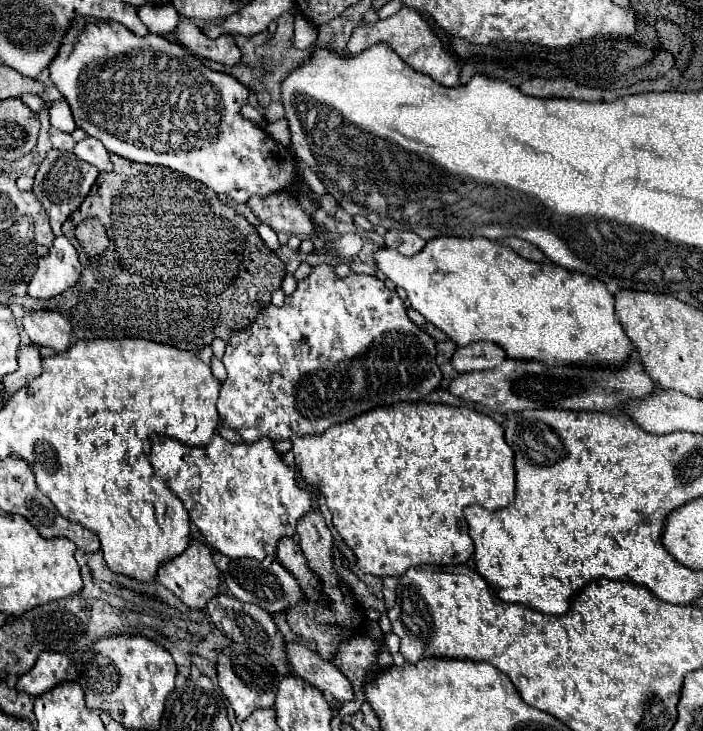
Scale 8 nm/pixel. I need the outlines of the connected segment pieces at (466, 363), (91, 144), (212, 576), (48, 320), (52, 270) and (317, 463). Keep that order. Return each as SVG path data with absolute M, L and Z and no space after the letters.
M489 341L471 343L465 347L457 347L455 355L451 357L451 365L459 373L473 373L483 369L493 369L505 361L505 351Z
M87 137L83 141L79 141L75 145L75 155L91 165L95 165L99 171L111 171L111 161L109 161L109 153L103 147L103 143L99 143L93 137Z
M193 541L185 553L181 553L179 557L167 561L165 567L159 569L159 581L171 593L175 593L189 609L195 609L195 611L203 611L207 607L209 599L217 597L219 583L221 583L219 569L213 563L211 549L205 543L199 543L199 541Z
M29 311L23 317L23 329L39 347L63 353L71 347L71 325L57 311Z
M61 235L47 257L39 259L39 267L29 283L29 297L33 299L53 299L73 287L79 279L81 263L75 247Z
M423 401L397 403L397 405L391 405L391 407L379 407L379 409L363 413L357 419L351 419L347 423L333 425L323 435L295 437L293 439L293 453L295 453L295 463L299 467L301 479L307 485L317 487L321 491L321 495L325 497L325 503L327 503L329 511L333 513L333 525L339 531L339 535L343 537L343 541L357 555L359 569L363 573L371 573L371 575L377 575L377 577L389 577L389 575L399 577L409 567L419 567L419 565L427 565L427 563L435 563L435 565L461 565L461 563L467 563L467 559L473 555L475 547L473 547L473 539L467 533L463 507L477 503L477 505L483 505L489 511L493 511L493 509L497 511L497 509L503 509L503 507L511 505L513 497L515 497L513 451L505 443L503 427L499 423L495 423L491 417L487 417L483 413L477 413L477 411L469 409L469 407L435 405L435 403L423 403Z

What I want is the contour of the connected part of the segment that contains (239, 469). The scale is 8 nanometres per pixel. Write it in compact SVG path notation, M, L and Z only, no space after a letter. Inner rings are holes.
M157 435L153 437L153 449L149 461L155 475L167 483L167 487L183 501L191 515L191 521L201 529L205 541L229 559L265 559L277 553L277 543L281 537L293 537L297 521L311 511L313 495L295 485L295 471L287 467L273 447L271 439L261 437L257 443L233 445L219 435L207 447L189 447L173 437Z

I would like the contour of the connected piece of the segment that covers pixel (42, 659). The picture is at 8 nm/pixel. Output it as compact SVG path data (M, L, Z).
M41 653L35 667L21 675L17 681L17 691L25 691L31 697L37 697L59 683L75 681L75 665L61 653Z

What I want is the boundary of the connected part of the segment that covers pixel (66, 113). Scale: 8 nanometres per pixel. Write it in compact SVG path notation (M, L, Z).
M59 99L53 105L49 105L49 115L51 115L51 125L55 129L61 129L65 133L71 133L77 129L71 109L69 109L69 103L65 99Z

